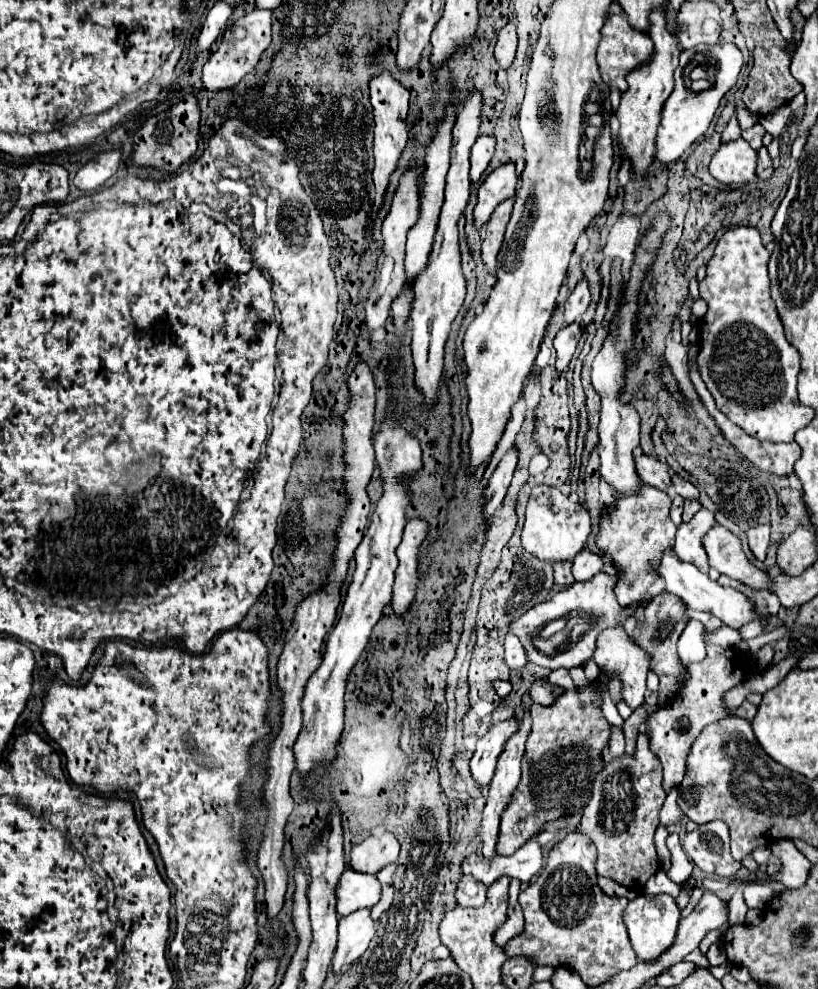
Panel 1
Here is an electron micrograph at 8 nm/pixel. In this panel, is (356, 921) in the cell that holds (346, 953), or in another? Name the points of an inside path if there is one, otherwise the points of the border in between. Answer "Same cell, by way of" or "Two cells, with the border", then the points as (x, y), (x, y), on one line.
Same cell, by way of (350, 937)

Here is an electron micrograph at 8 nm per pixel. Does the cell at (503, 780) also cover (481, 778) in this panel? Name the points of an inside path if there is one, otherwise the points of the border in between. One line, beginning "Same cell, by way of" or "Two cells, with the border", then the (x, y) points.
Two cells, with the border (489, 785), (497, 767), (498, 757), (501, 756), (502, 749), (505, 749), (506, 741), (518, 730), (518, 716)

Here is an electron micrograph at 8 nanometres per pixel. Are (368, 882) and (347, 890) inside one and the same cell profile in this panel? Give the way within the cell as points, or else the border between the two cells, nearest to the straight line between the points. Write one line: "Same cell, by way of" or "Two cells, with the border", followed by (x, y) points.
Same cell, by way of (357, 883)

